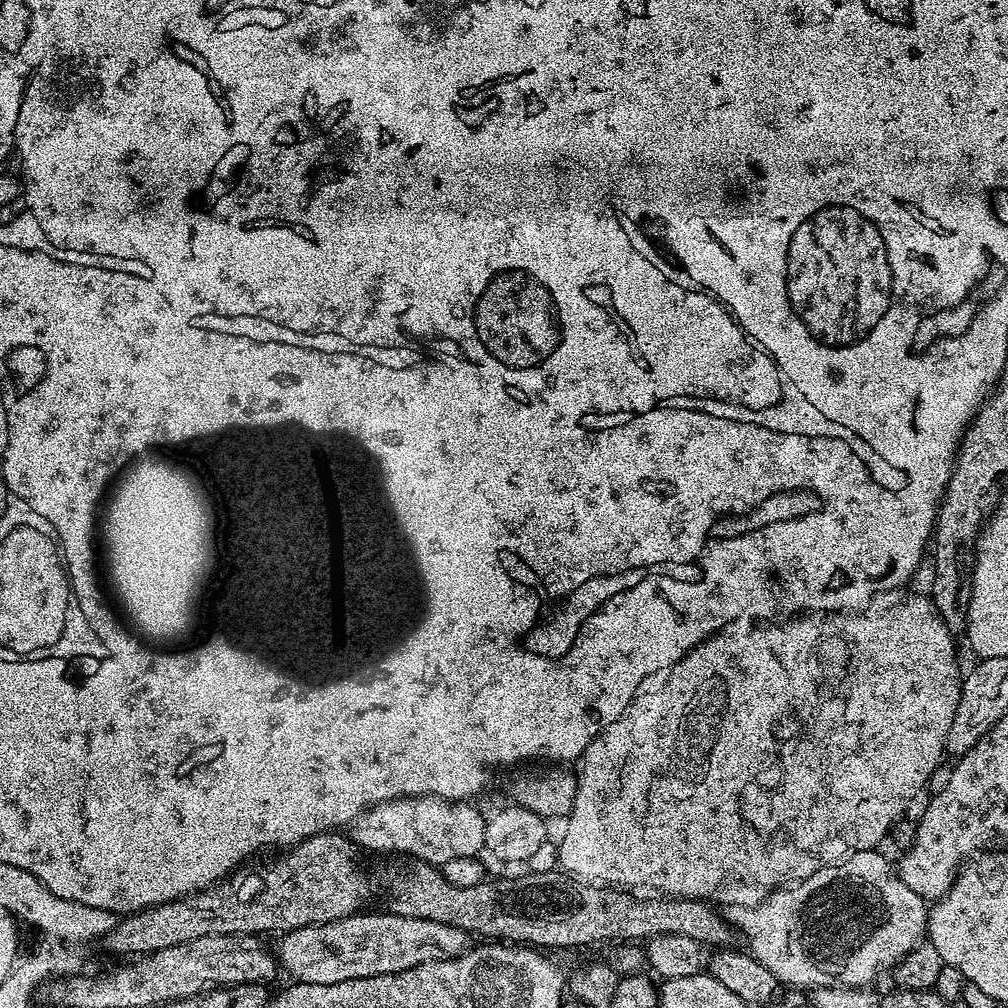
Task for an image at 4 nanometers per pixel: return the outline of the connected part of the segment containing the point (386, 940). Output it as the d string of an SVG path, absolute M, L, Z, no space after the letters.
M387 910L381 912L361 911L334 922L302 926L293 932L283 933L274 947L279 965L290 972L291 979L308 985L337 985L354 978L376 977L382 974L401 973L430 961L459 959L470 947L469 933L442 922L430 922L426 918L406 918Z

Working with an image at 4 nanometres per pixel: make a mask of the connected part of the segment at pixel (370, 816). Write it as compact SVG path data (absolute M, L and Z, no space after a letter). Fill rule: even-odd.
M410 796L403 800L388 800L385 804L372 805L351 825L350 839L361 849L400 852L396 854L437 866L450 862L450 858L479 857L485 851L486 816L474 805L472 802L443 800L437 796Z

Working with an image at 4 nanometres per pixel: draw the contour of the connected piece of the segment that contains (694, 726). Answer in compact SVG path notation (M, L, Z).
M884 590L884 591L881 591L881 592L880 592L880 593L879 593L879 594L877 594L877 595L875 595L875 596L873 596L873 597L871 597L871 600L870 600L870 603L869 603L869 604L868 604L868 605L867 605L867 607L865 607L865 608L864 608L864 609L863 609L863 611L861 611L861 612L860 612L860 613L859 613L859 614L824 614L824 615L821 615L821 616L820 616L820 617L819 617L819 618L817 618L817 617L816 617L816 616L815 616L815 615L812 615L812 614L800 614L800 615L797 615L797 616L796 616L796 617L795 617L795 618L788 618L788 619L785 619L785 620L784 620L784 621L783 621L783 622L772 622L772 623L769 623L769 624L767 624L767 623L764 623L764 622L760 622L760 623L757 623L757 624L756 624L756 625L755 625L755 626L756 626L756 627L757 627L757 628L740 628L740 627L744 627L744 626L736 626L736 627L732 627L732 626L729 626L729 627L726 627L726 628L721 628L721 629L720 629L720 631L719 631L719 632L715 632L715 634L714 634L714 635L712 635L712 636L710 636L710 637L708 637L708 639L707 639L707 640L703 640L703 642L701 642L701 643L700 643L700 644L699 644L699 645L698 645L698 646L694 646L694 647L693 647L693 648L692 648L692 649L691 649L691 650L689 650L689 651L688 651L688 652L687 652L687 653L686 653L686 655L685 655L685 656L684 656L684 657L682 657L682 658L681 658L681 659L680 659L680 661L679 661L679 662L677 662L677 663L676 663L676 664L675 664L675 665L674 665L674 667L672 667L672 668L670 668L670 669L668 669L668 671L667 671L667 673L666 673L666 675L665 675L665 676L664 676L664 677L663 677L663 680L664 680L664 679L665 679L665 680L664 680L664 685L662 685L662 686L661 686L661 688L656 688L656 689L654 689L654 690L653 690L653 692L647 692L647 690L644 690L644 691L641 691L641 692L640 692L640 693L639 693L639 694L638 694L638 695L637 695L637 696L635 696L635 698L634 698L634 699L632 699L632 701L631 701L631 702L630 702L630 706L629 706L629 707L628 707L628 709L627 709L627 710L626 710L626 711L625 711L625 712L624 712L624 713L623 713L623 714L622 714L622 716L621 716L621 717L620 717L620 718L618 718L618 719L617 719L617 720L615 720L615 721L614 721L614 722L613 722L613 723L612 723L612 725L610 725L610 727L609 727L609 728L604 728L604 729L603 729L603 730L601 730L601 732L599 732L599 733L598 733L598 735L597 735L597 736L596 736L596 737L595 737L595 738L593 738L593 740L592 740L592 741L591 741L591 742L590 742L590 746L586 746L586 750L585 750L585 751L584 751L584 754L583 754L583 757L582 757L582 765L583 765L583 764L584 764L584 773L582 773L582 774L581 774L581 776L578 776L578 783L577 783L577 784L576 784L576 785L575 785L575 788L574 788L574 795L573 795L573 797L572 797L572 809L571 809L571 810L569 810L569 811L568 811L568 814L567 814L567 817L566 817L566 823L568 823L568 825L566 825L566 826L565 826L565 828L564 828L564 837L562 837L562 838L561 838L561 840L558 840L558 864L559 864L559 867L560 867L560 868L561 868L561 869L563 869L563 871L564 871L564 872L565 872L565 873L567 873L567 875L569 875L569 876L571 876L571 877L573 877L573 878L575 878L575 879L576 879L576 880L577 880L577 881L580 881L580 882L583 882L583 883L586 883L586 884L594 884L594 885L600 885L600 886L607 886L607 887L610 887L610 888L615 888L615 889L617 889L617 890L623 890L623 891L625 891L625 892L631 892L631 893L633 893L633 894L655 894L655 895L656 895L656 896L657 896L657 897L660 897L660 898L679 898L679 899L681 899L681 900L703 900L703 901L707 901L707 900L708 900L708 899L709 899L709 898L712 898L712 897L708 897L708 896L712 896L712 895L714 895L714 894L715 894L715 892L716 892L716 891L718 891L718 890L719 890L719 888L720 888L720 887L722 887L722 886L723 886L723 884L724 884L724 883L726 883L726 882L727 882L727 880L737 880L737 882L738 882L738 883L740 883L740 884L749 884L749 886L750 886L750 887L752 887L752 888L768 888L768 889L764 889L764 890L775 890L775 889L777 889L777 888L782 888L782 887L785 887L785 886L791 886L791 885L794 885L794 884L798 884L798 883L800 883L800 881L801 881L801 880L805 880L805 879L806 879L806 878L810 878L810 877L811 877L811 876L812 876L812 875L814 875L814 874L815 874L815 873L816 873L816 872L817 872L817 871L818 871L818 870L822 870L822 869L823 869L823 868L826 868L826 867L828 867L828 865L829 865L829 864L838 864L838 863L840 863L840 861L841 861L841 860L843 860L843 859L844 859L844 857L845 857L845 856L847 856L847 855L849 855L849 854L851 854L851 853L853 853L853 852L871 852L871 851L873 851L873 850L876 850L876 849L879 849L879 848L880 848L880 847L881 847L881 845L880 845L880 843L882 843L882 842L883 842L883 840L884 840L884 835L886 835L886 834L887 834L887 832L888 832L888 831L890 831L890 830L891 830L891 828L892 828L892 827L894 827L894 826L895 826L895 824L896 824L896 819L898 819L898 818L899 818L899 816L900 816L900 815L902 815L902 814L903 814L903 812L904 812L904 811L906 811L906 810L907 810L907 808L908 808L908 803L910 803L910 802L911 802L911 800L912 800L912 799L914 799L914 798L915 798L915 796L916 796L916 795L918 795L918 794L919 794L919 792L920 792L920 791L922 791L922 790L923 790L923 788L924 788L924 787L926 787L926 786L927 786L927 784L928 784L928 779L930 779L930 778L931 778L931 776L932 776L932 775L934 775L934 774L935 774L935 772L936 772L936 767L938 767L938 766L939 766L939 764L940 764L940 759L942 759L942 758L943 758L943 759L945 759L945 756L946 756L946 749L945 749L945 747L944 747L944 743L945 743L945 742L946 742L946 738L947 738L947 737L948 737L948 735L949 735L949 734L950 734L950 722L954 722L954 714L955 714L955 713L956 713L956 711L957 711L957 710L958 710L958 702L959 702L959 701L960 701L960 686L961 686L961 683L962 683L962 671L961 671L961 672L960 672L960 664L959 664L959 662L958 662L958 661L956 661L956 644L955 644L955 642L954 642L954 641L952 641L952 640L955 640L955 639L954 639L954 633L953 633L953 632L951 632L951 630L950 630L950 629L948 629L948 627L947 627L947 626L946 626L946 622L945 622L945 621L944 621L944 619L943 619L943 618L941 618L941 617L940 617L940 613L939 613L939 612L937 612L937 611L936 611L936 606L935 606L935 604L933 604L933 603L932 603L932 601L931 601L931 599L929 599L929 597L928 597L928 596L927 596L927 595L924 595L924 596L919 596L919 594L918 594L918 593L916 593L916 592L908 592L908 591L909 591L909 590Z

